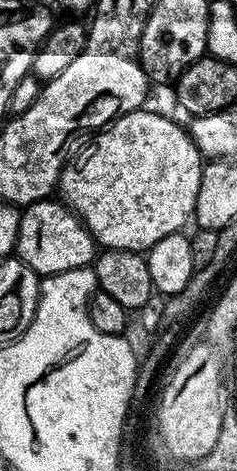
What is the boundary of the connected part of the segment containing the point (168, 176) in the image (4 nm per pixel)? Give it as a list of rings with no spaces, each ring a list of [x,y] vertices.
[[[138,109],[118,115],[108,127],[104,128],[96,136],[94,143],[89,143],[77,156],[70,158],[61,171],[61,181],[59,184],[59,195],[66,207],[72,209],[85,223],[85,228],[93,234],[93,238],[105,249],[127,249],[128,251],[148,252],[150,247],[155,245],[155,241],[163,241],[163,237],[178,234],[185,222],[193,219],[195,209],[195,197],[199,197],[199,181],[201,180],[201,168],[203,166],[203,156],[201,150],[195,145],[193,138],[189,136],[188,130],[184,126],[180,127],[173,119],[168,119],[165,115],[160,115],[157,109]]]

